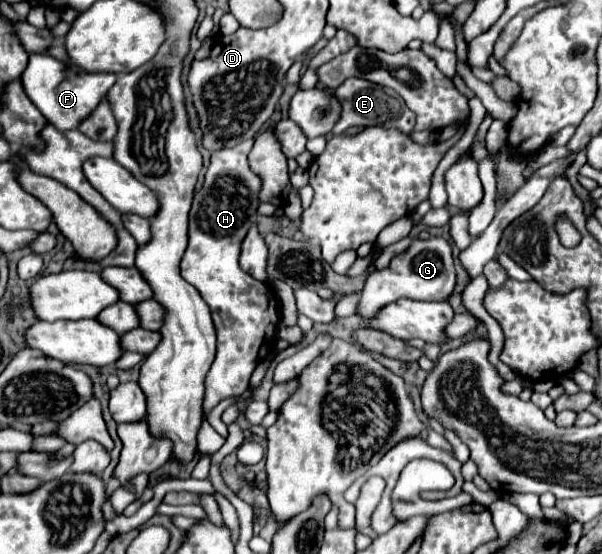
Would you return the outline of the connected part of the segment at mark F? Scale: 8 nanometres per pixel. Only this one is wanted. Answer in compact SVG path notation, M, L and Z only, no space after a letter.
M31 53L27 69L23 71L23 87L33 105L43 113L43 117L53 123L59 131L75 129L97 105L99 99L117 81L115 73L89 73L89 71L67 71L63 73L63 61L47 53Z

